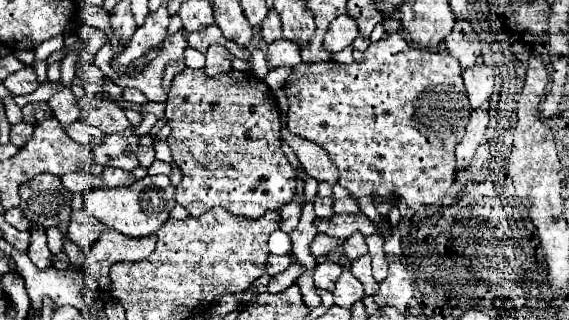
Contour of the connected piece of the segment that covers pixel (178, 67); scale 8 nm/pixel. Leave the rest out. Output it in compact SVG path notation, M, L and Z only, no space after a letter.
M180 58L180 60L176 60L176 62L170 62L170 64L166 66L166 72L164 72L164 90L168 90L168 84L172 82L174 74L182 72L184 68L186 68L186 64L184 64L184 60L182 60L182 58Z

